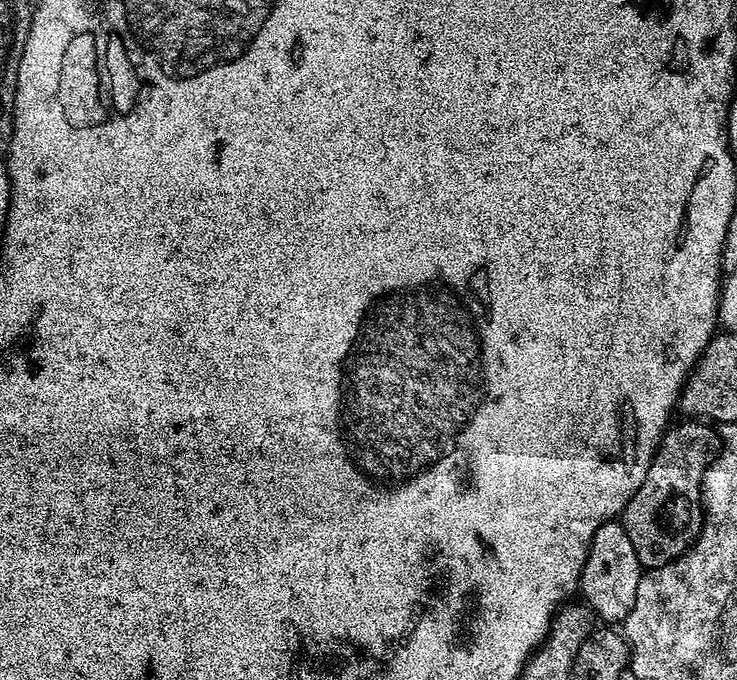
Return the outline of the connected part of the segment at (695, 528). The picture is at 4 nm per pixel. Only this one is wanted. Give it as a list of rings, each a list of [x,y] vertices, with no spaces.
[[[696,418],[683,422],[685,424],[673,423],[665,431],[642,486],[638,486],[634,498],[630,498],[622,513],[626,535],[644,570],[657,568],[683,556],[696,543],[704,526],[701,499],[704,471],[719,449],[720,437],[711,423]]]

